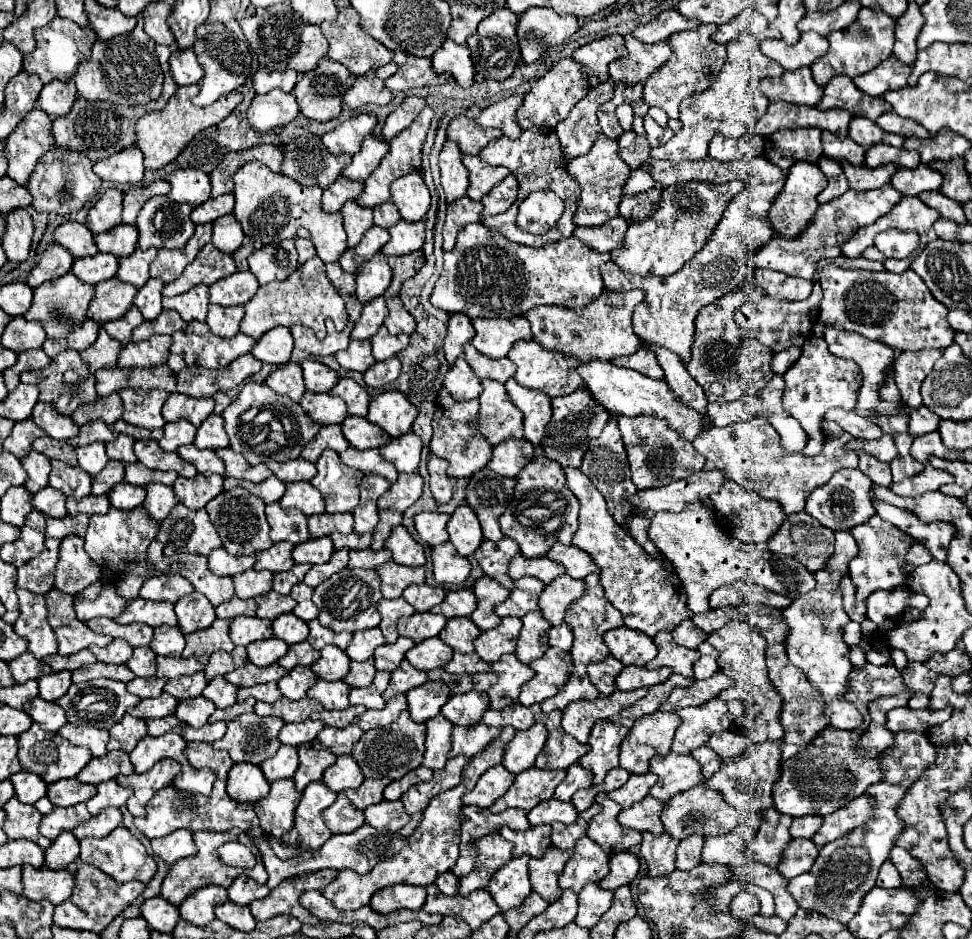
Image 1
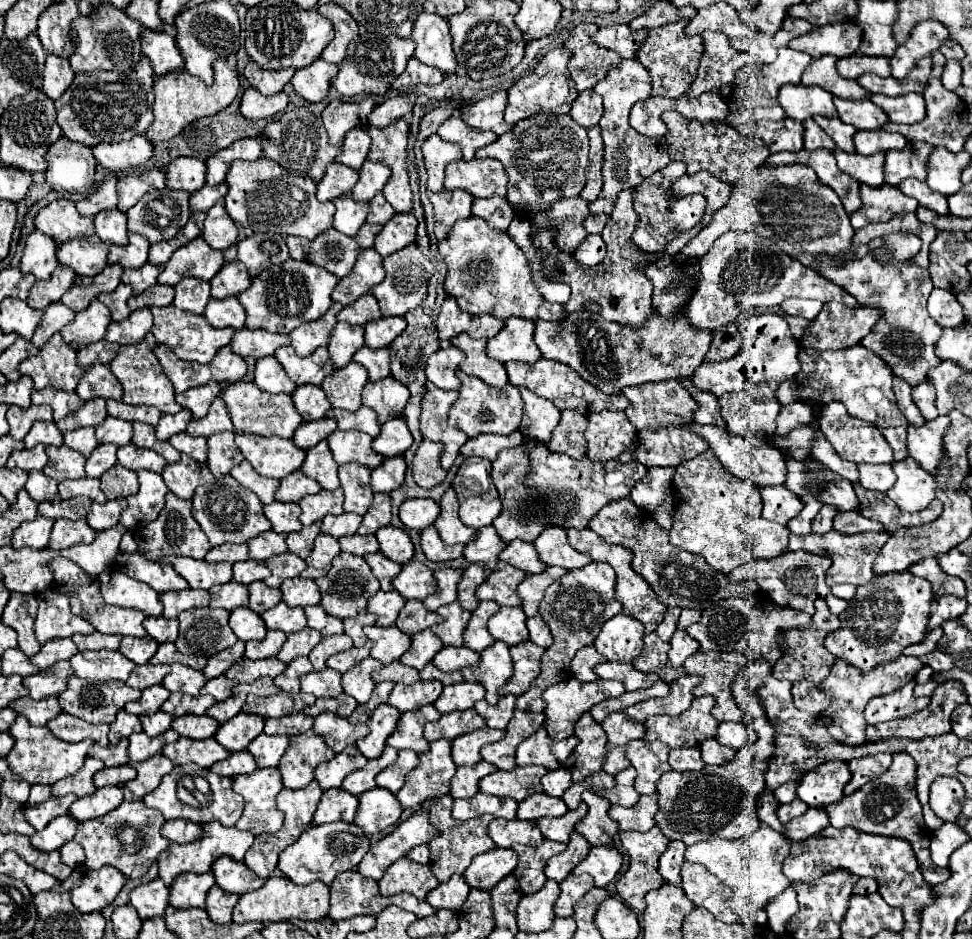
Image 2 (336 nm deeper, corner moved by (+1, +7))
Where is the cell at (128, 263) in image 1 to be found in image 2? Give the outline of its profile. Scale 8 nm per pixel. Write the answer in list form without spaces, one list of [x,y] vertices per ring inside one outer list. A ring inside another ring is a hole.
[[[130,233],[128,235],[128,245],[124,245],[124,247],[112,245],[110,247],[108,263],[118,263],[124,269],[126,267],[138,269],[148,261],[148,249],[150,249],[150,243],[146,243],[146,239],[142,239],[142,235]]]

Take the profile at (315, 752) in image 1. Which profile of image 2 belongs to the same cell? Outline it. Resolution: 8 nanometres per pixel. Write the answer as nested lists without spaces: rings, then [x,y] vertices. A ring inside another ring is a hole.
[[[314,729],[290,737],[290,745],[278,765],[282,775],[282,783],[288,789],[302,789],[314,779],[314,769],[330,761],[334,751],[324,743],[322,737],[314,733]]]

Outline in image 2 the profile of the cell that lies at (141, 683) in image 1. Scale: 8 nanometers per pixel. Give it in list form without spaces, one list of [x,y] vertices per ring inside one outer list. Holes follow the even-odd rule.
[[[152,663],[136,665],[126,683],[128,683],[130,687],[142,691],[142,689],[146,689],[146,687],[152,687],[152,685],[162,683],[162,679],[164,679],[166,673],[170,673],[170,665],[152,665]]]

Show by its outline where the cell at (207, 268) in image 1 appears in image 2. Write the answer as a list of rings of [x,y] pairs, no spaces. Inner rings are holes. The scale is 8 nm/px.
[[[198,237],[172,255],[172,259],[164,265],[164,271],[158,275],[158,283],[176,285],[184,277],[198,277],[208,281],[220,271],[222,265],[222,251],[210,249],[210,245]]]

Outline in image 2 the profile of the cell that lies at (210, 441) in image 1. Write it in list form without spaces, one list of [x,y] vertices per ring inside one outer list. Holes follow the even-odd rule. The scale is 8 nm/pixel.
[[[216,397],[212,403],[210,403],[210,411],[206,417],[202,419],[194,419],[190,421],[190,427],[186,427],[186,433],[188,435],[202,435],[202,437],[210,437],[212,433],[220,433],[220,431],[232,431],[232,421],[230,421],[230,415],[228,415],[228,409],[222,401],[222,397]]]

